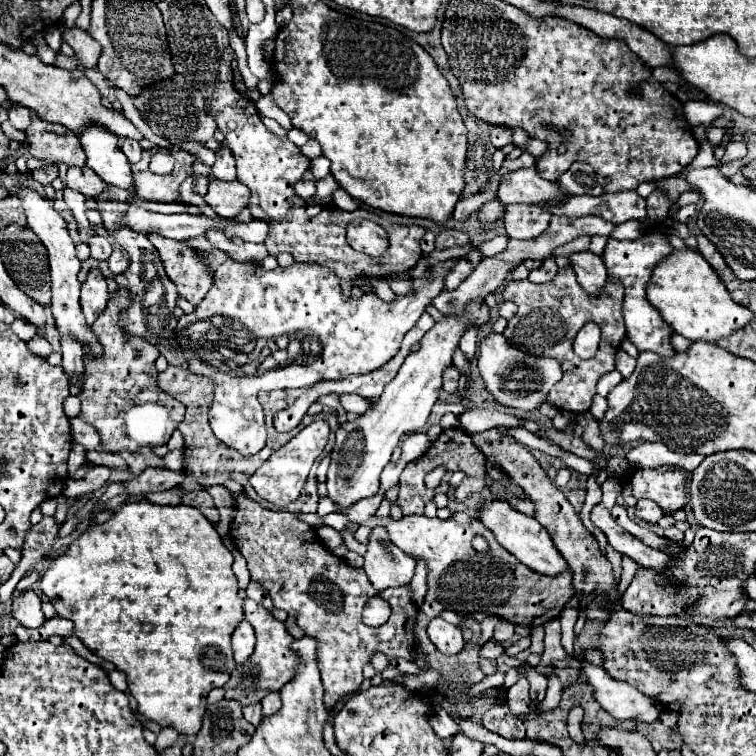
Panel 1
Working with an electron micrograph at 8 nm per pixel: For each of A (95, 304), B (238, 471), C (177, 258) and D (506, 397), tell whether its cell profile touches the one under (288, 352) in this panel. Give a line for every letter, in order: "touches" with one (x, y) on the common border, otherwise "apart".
A: apart
B: touches (257, 405)
C: touches (207, 291)
D: apart

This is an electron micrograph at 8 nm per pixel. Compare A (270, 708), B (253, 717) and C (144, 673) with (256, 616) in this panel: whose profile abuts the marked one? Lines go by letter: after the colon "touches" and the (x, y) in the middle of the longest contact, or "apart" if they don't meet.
A: touches (267, 694)
B: touches (251, 704)
C: touches (229, 676)

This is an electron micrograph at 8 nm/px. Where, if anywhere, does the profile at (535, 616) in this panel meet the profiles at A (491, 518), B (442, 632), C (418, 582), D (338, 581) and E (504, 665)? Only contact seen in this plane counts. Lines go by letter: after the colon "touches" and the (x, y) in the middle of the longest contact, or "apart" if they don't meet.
A: touches (513, 554)
B: touches (427, 633)
C: touches (426, 578)
D: touches (413, 629)
E: apart

